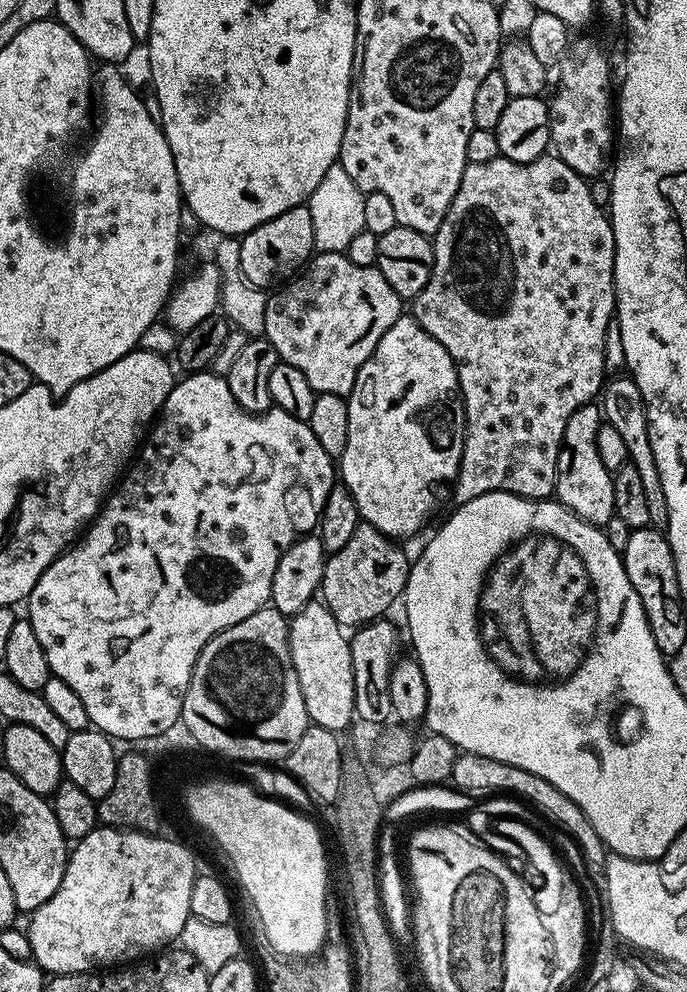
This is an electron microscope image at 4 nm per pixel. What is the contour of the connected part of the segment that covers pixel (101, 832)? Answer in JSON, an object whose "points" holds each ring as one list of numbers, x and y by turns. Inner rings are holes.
{"points":[[98,826,93,832,86,834,86,838,75,841,68,857,68,865,62,874,62,886,58,886,58,890,54,894,54,898,50,898,50,902,38,906,36,911,31,913,29,920,32,921,26,925,26,931,30,938,32,960,40,969,52,976,65,976,75,972,91,972,99,969,101,966,124,966,129,962,136,962,141,958,147,957,153,950,163,949,165,946,179,941,182,934,182,926,186,926,188,917,192,915,190,910,190,890,194,890,198,869,196,869,196,860,192,857,192,852,186,845,179,844,176,840,163,840,162,837,163,835,160,834,129,832,122,828]]}

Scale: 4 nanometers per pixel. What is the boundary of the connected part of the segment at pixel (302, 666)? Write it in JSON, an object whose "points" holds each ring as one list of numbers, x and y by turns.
{"points":[[323,602,305,606,298,615,291,617,288,626,288,649,298,674,298,686,302,686,308,719,315,727,337,734,350,727,356,716,352,645,349,637,343,634,342,625]]}

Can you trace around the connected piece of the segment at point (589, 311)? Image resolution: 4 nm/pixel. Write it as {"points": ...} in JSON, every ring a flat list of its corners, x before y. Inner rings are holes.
{"points":[[555,154,539,156,534,162,519,164,513,160,499,159,494,162,478,162,467,164,462,174,462,182,458,186,458,194,454,194,454,202,437,230,433,248,432,273,426,286,411,301,410,312,416,321,442,346,446,346,446,354,456,363,456,373,460,390,459,399,464,402,464,449,460,459,460,469,456,475,454,496,457,505,470,502,470,498,478,498,491,492,509,492,531,500,546,500,556,490,556,467,560,443,566,430,566,422,574,410,584,404,593,403,601,395,606,383,604,367,604,343,607,326,614,318,616,311,616,287,614,286,614,258,616,243,612,233,612,221,602,209,596,205,592,192,588,189,589,181,579,176,566,162,562,162]]}

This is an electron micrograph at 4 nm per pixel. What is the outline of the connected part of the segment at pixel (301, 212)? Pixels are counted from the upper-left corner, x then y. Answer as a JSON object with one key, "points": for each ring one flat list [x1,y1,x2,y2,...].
{"points":[[307,203,286,210,286,214,278,214,278,218,270,218,270,222,262,222,262,226,245,232,239,237,239,241,241,272,245,279,253,287,263,290,272,290,283,285,293,279,314,255,314,222,310,222]]}

